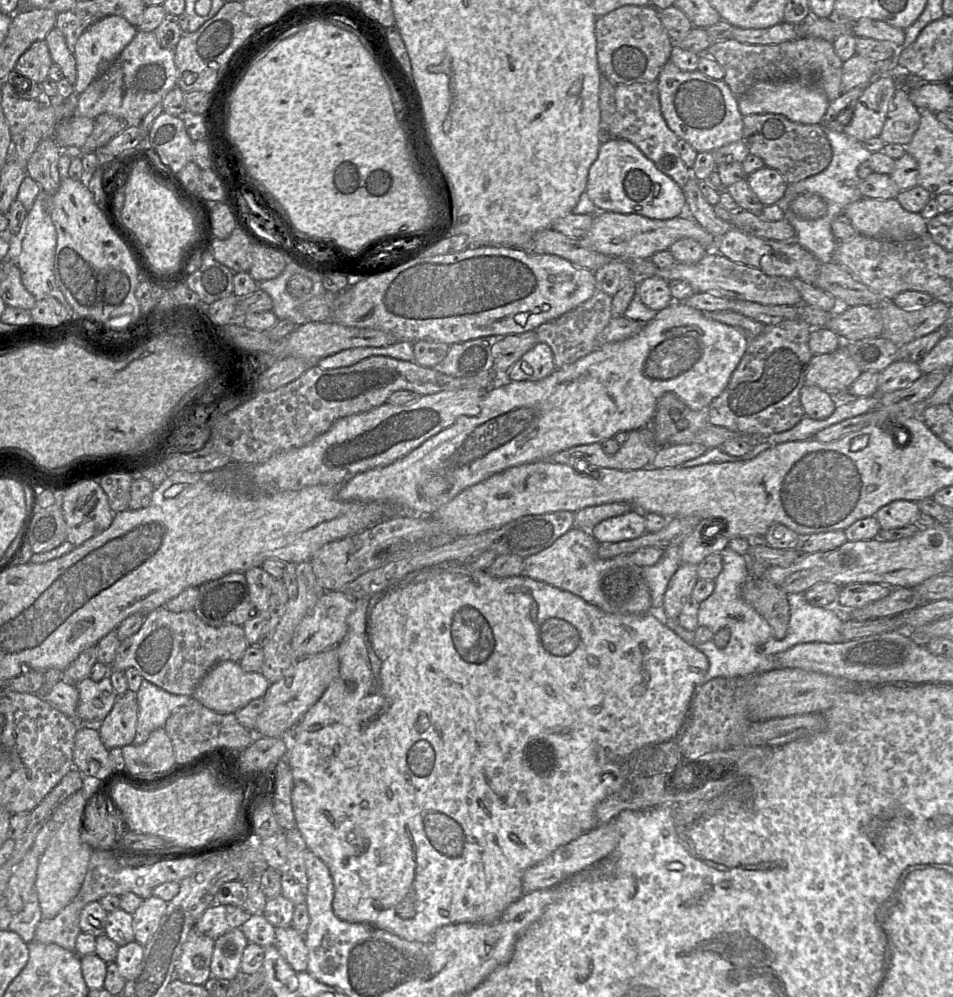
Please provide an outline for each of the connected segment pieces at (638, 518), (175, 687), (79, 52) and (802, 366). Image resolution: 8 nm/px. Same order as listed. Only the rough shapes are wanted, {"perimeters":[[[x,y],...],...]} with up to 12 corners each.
{"perimeters":[[[629,511],[597,524],[598,543],[648,534],[646,514]],[[162,606],[121,642],[110,667],[134,667],[193,696],[211,668],[239,662],[243,626],[212,627]],[[122,16],[92,24],[77,40],[74,92],[81,94],[133,40]],[[800,319],[749,340],[709,424],[792,429],[814,356]]]}

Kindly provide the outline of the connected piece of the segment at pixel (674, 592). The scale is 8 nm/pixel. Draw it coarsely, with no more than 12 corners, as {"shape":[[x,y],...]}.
{"shape":[[683,564],[663,601],[668,618],[678,620],[699,580],[697,565]]}

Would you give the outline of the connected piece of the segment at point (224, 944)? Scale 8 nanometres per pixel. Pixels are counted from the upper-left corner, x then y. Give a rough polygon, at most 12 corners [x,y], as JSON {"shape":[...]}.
{"shape":[[240,928],[215,940],[211,976],[231,981],[249,941]]}

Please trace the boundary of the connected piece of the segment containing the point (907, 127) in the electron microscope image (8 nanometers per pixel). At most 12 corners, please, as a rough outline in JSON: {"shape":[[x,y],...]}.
{"shape":[[897,89],[879,137],[906,147],[920,112],[908,90]]}

